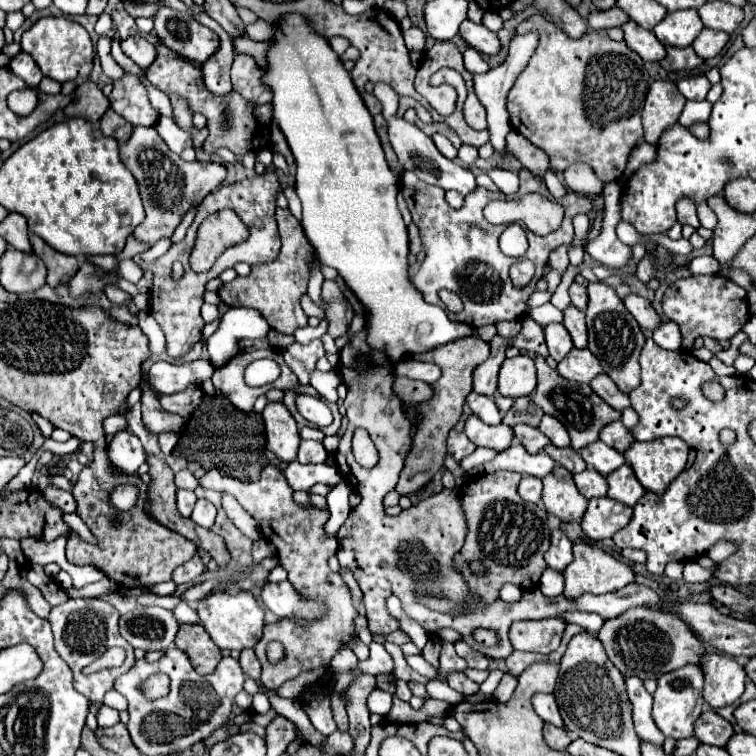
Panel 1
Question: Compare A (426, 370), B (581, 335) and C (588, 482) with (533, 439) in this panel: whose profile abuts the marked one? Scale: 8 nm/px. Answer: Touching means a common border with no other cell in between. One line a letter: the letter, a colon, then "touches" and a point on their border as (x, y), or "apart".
A: apart
B: apart
C: apart

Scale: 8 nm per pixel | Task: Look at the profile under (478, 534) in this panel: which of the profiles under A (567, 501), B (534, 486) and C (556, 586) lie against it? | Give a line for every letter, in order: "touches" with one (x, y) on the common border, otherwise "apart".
A: touches (545, 509)
B: touches (521, 496)
C: touches (541, 576)

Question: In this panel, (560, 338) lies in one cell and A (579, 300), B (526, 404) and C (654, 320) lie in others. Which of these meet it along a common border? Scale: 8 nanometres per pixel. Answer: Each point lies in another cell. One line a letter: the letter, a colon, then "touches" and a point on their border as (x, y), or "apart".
A: apart
B: apart
C: apart

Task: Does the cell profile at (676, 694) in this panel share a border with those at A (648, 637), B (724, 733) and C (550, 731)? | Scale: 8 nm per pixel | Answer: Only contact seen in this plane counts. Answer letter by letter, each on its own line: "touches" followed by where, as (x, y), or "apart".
A: touches (677, 668)
B: touches (695, 720)
C: apart

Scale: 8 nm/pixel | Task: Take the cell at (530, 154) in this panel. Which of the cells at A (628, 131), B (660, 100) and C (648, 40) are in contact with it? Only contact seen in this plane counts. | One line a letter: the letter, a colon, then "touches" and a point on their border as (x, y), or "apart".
A: touches (533, 145)
B: apart
C: apart

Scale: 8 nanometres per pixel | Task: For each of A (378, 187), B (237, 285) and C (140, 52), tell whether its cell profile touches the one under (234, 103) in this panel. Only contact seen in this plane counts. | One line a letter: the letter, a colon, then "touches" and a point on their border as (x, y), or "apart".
A: touches (272, 111)
B: apart
C: touches (155, 58)

